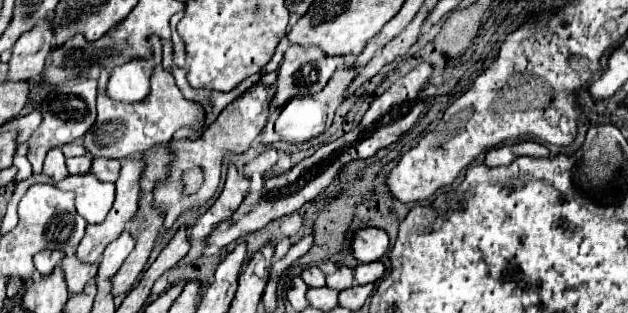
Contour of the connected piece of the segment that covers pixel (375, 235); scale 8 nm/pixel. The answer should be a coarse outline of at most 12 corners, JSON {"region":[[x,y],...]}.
{"region":[[376,227],[354,233],[354,257],[362,263],[388,253],[390,237]]}

